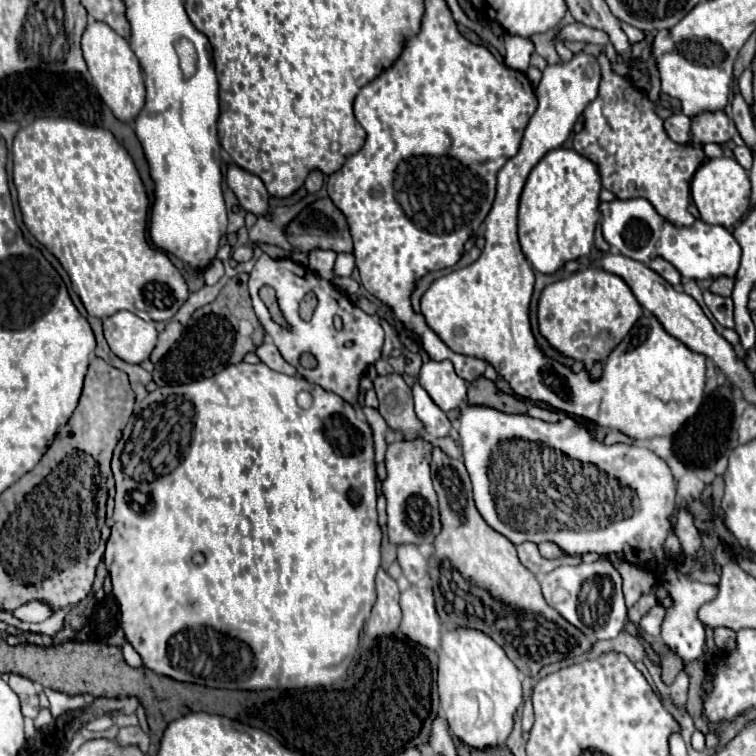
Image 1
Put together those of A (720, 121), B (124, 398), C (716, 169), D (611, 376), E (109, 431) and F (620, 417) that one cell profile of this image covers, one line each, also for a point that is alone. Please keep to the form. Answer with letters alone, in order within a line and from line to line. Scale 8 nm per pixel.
A
B E
C
D F

